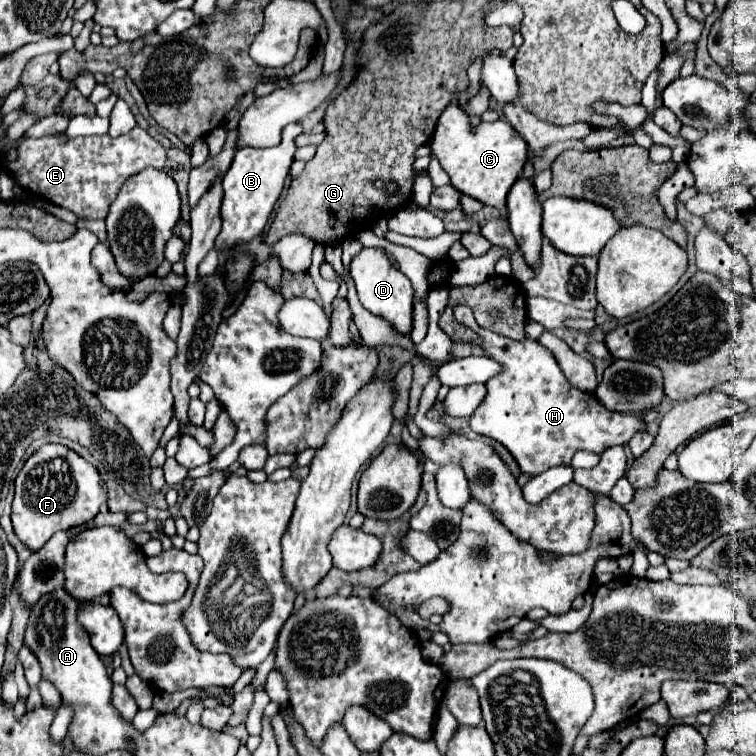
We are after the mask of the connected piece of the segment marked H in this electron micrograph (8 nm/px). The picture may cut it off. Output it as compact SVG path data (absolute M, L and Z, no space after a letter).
M456 306L454 316L482 338L482 350L488 358L502 366L502 372L486 382L488 396L480 402L480 408L470 416L470 428L478 434L490 436L502 442L516 458L522 472L532 476L560 464L570 464L578 450L602 454L616 444L628 444L634 432L646 430L642 418L612 412L598 402L590 392L574 388L562 374L552 352L536 340L510 340L480 328L466 306Z

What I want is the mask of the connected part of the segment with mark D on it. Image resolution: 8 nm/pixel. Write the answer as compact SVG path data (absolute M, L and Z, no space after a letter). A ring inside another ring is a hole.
M362 248L350 262L350 276L356 282L360 302L372 314L380 314L402 334L412 330L412 298L414 288L410 280L400 272L398 264L388 258L384 248Z

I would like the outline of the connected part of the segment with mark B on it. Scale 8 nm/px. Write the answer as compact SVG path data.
M292 122L286 126L282 142L278 146L262 148L262 150L246 148L236 152L222 182L224 200L222 200L222 230L216 236L218 250L230 250L234 246L248 244L254 236L258 236L264 230L274 210L274 204L284 188L286 176L290 172L290 164L294 160L294 152L296 152L294 138L300 134L302 134L302 124Z

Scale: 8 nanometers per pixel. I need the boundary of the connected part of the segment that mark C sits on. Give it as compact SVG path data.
M452 100L436 124L430 146L432 152L438 156L442 168L448 172L456 190L482 204L500 208L501 217L507 218L506 194L520 176L524 162L528 160L528 146L504 118L490 124L482 122L478 128L472 128L468 116Z

